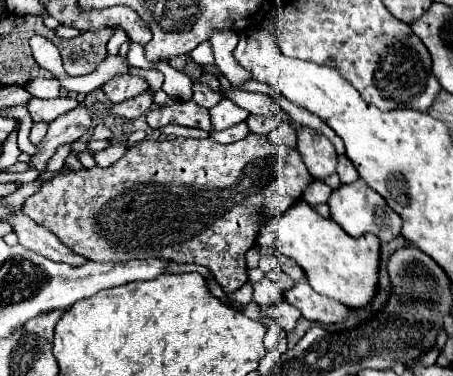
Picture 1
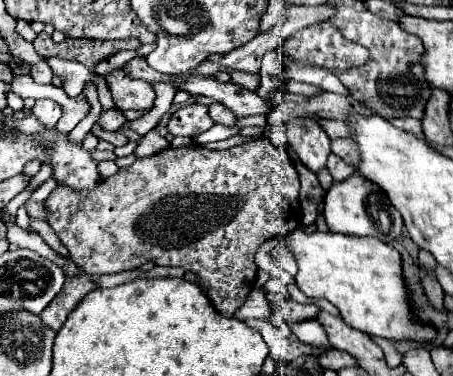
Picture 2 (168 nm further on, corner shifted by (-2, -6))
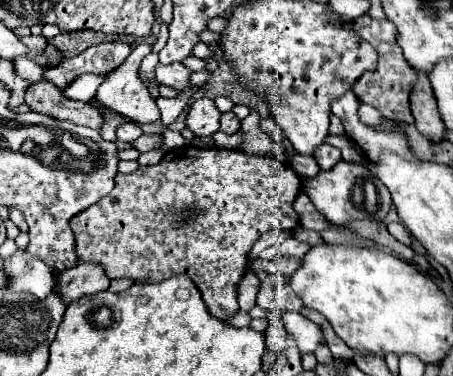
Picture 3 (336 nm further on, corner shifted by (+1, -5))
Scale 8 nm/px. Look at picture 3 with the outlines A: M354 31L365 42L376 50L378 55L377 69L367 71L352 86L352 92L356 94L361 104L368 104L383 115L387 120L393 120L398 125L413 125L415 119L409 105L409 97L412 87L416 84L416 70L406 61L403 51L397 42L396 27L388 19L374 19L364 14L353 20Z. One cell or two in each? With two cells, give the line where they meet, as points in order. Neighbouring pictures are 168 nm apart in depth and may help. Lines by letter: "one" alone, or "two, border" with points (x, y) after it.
A: one

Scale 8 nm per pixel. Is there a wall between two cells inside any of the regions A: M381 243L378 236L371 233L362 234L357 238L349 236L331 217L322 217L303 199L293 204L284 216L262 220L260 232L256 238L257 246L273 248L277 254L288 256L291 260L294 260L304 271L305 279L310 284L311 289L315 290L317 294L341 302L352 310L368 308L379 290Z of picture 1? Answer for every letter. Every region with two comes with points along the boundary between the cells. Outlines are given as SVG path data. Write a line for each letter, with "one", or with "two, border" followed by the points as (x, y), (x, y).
A: one

